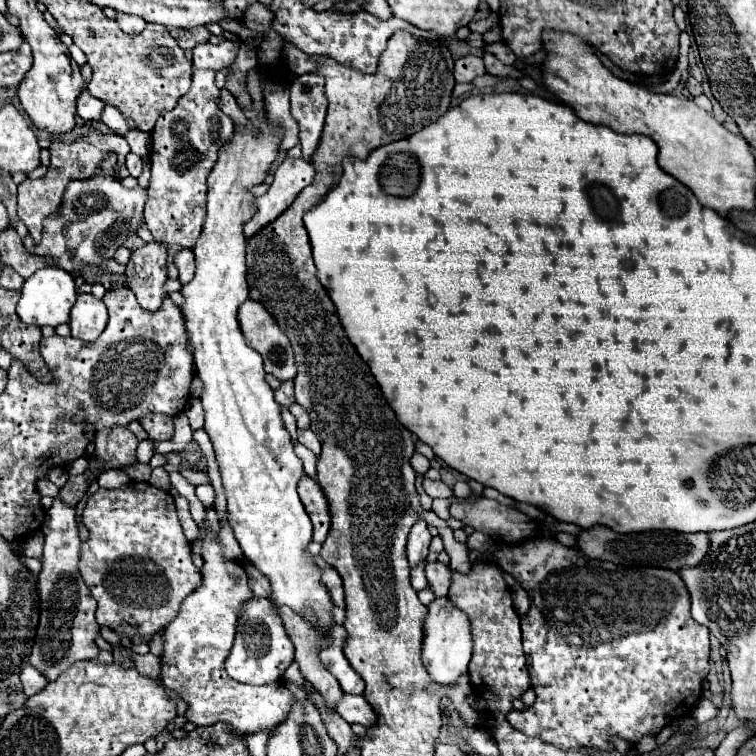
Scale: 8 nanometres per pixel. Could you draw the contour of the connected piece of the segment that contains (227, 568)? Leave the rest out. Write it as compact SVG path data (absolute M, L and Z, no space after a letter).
M218 537L204 539L202 559L204 583L182 601L178 617L164 629L160 679L186 701L186 719L194 725L214 725L222 721L240 737L258 731L272 733L288 717L294 703L294 695L286 687L286 681L254 687L230 679L224 669L224 659L234 641L240 607L244 599L252 597L246 573L240 565L222 557Z

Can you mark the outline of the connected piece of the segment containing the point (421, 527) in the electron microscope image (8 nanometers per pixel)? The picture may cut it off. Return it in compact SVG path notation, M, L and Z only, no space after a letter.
M418 521L418 523L410 529L408 545L406 545L406 553L408 553L408 561L410 561L410 567L412 567L412 569L414 569L420 561L426 559L430 541L432 541L432 535L430 535L426 523L424 523L424 521Z

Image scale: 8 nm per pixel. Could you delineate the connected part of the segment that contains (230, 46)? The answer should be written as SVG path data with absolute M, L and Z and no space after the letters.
M206 41L206 43L198 43L192 53L194 53L194 67L196 69L212 67L214 71L220 71L220 69L234 63L236 53L238 53L238 43L224 41L220 45L212 45L210 41Z

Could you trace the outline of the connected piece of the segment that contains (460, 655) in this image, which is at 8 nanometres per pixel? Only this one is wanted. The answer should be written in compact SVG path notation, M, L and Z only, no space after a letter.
M446 597L434 599L428 605L428 617L424 621L424 647L422 661L428 675L440 685L454 685L462 675L468 673L468 663L472 655L472 635L470 623L464 613L460 613Z

